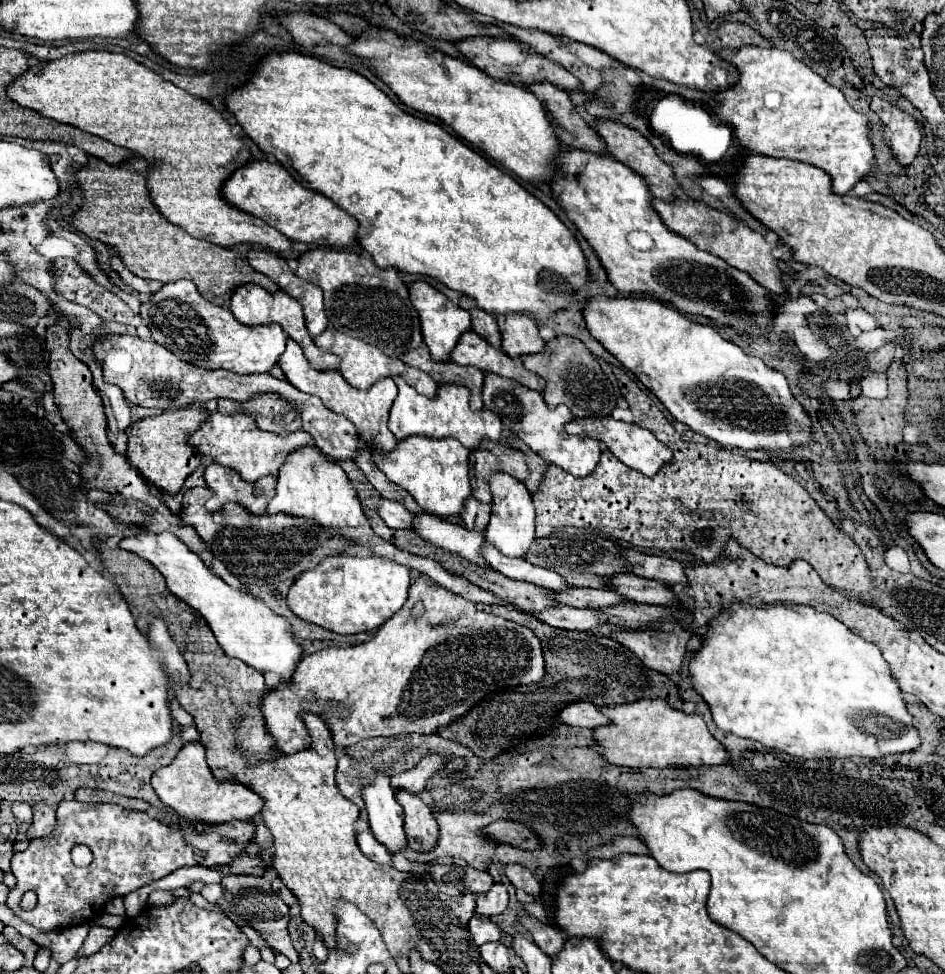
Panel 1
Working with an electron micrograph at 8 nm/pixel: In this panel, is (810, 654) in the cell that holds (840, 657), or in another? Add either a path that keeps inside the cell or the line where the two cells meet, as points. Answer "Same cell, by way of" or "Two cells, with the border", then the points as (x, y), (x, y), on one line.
Same cell, by way of (825, 656)

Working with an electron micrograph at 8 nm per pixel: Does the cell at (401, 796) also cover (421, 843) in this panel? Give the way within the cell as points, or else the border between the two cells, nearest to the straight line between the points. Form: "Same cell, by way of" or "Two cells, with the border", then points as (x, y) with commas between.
Same cell, by way of (423, 812)

